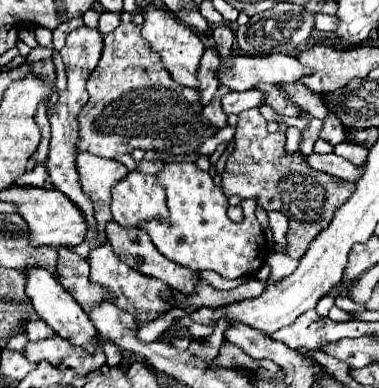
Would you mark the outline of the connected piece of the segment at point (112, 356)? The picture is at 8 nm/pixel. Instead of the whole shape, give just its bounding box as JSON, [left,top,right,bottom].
[102,341,120,365]

